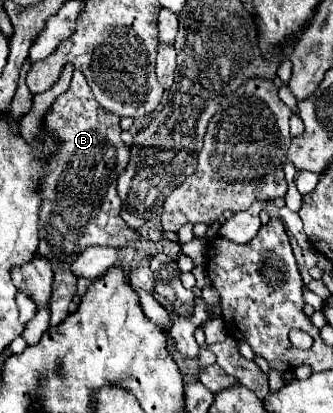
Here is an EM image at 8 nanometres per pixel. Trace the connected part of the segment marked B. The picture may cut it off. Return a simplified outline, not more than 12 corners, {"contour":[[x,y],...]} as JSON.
{"contour":[[82,73],[52,103],[38,253],[50,327],[68,317],[74,259],[140,239],[120,217],[130,161],[120,117]]}

